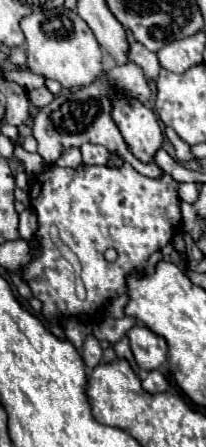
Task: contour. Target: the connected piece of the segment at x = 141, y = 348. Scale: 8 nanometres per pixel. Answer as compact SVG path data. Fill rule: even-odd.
M135 325L127 333L127 337L131 341L131 351L135 355L135 361L137 361L139 369L153 371L153 369L159 369L165 363L167 343L161 335L153 333L145 325Z

